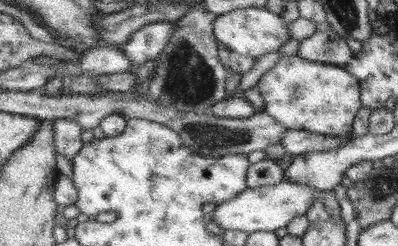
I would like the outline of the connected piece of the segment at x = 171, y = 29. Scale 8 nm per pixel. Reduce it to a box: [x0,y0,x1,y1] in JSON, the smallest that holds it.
[122,21,178,73]

